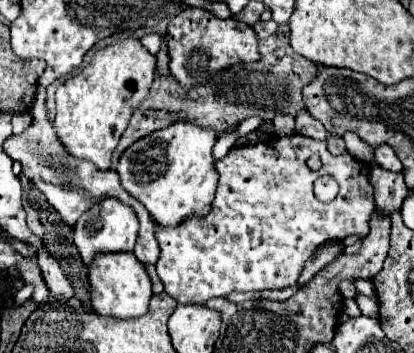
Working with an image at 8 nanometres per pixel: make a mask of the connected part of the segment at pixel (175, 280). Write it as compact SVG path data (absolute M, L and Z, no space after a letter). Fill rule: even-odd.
M294 134L272 138L256 146L238 146L232 148L226 158L218 160L214 168L218 172L218 188L210 214L206 218L190 218L190 222L170 230L156 226L156 238L160 244L160 260L156 262L156 270L166 294L170 294L180 304L204 304L210 298L226 296L230 292L290 288L296 284L304 262L320 244L330 240L344 240L350 234L364 238L370 232L368 222L374 212L374 200L372 192L366 190L366 176L362 176L364 164L358 162L352 154L332 156L326 148L326 142L322 140ZM312 154L320 156L320 170L310 170L306 166L306 160ZM324 174L332 176L340 186L338 196L328 204L322 204L312 192L314 180Z

